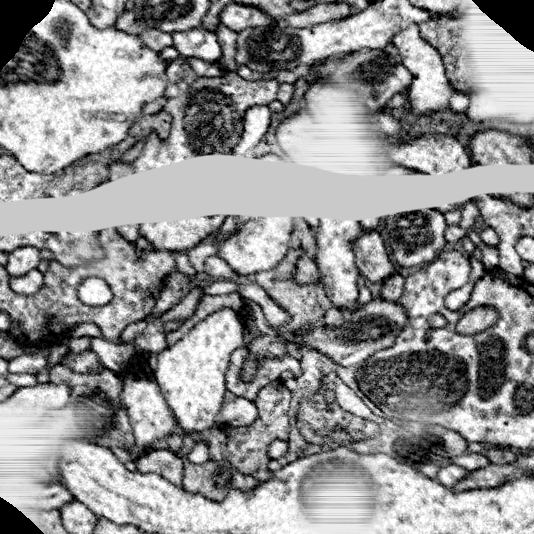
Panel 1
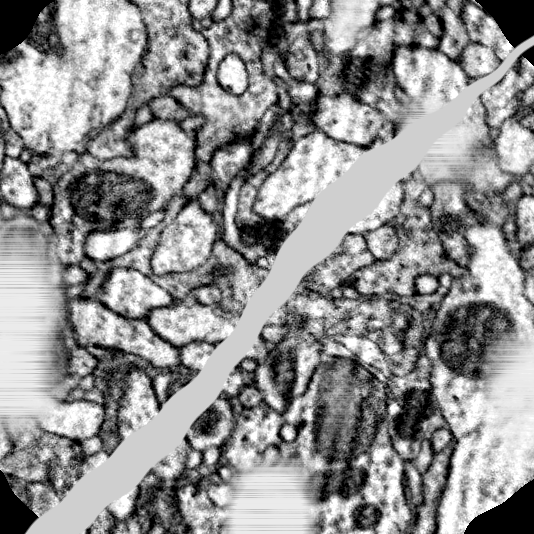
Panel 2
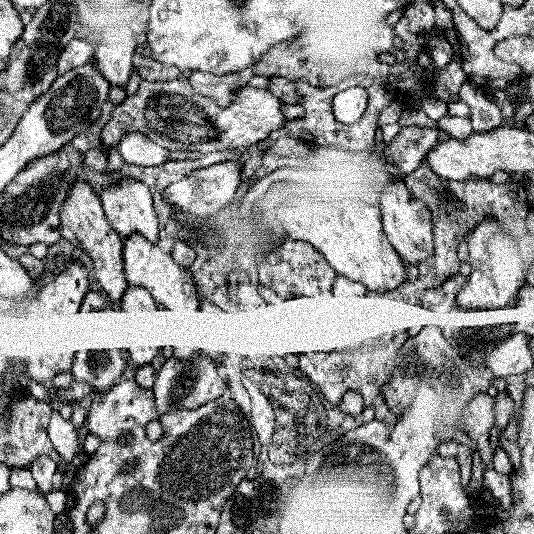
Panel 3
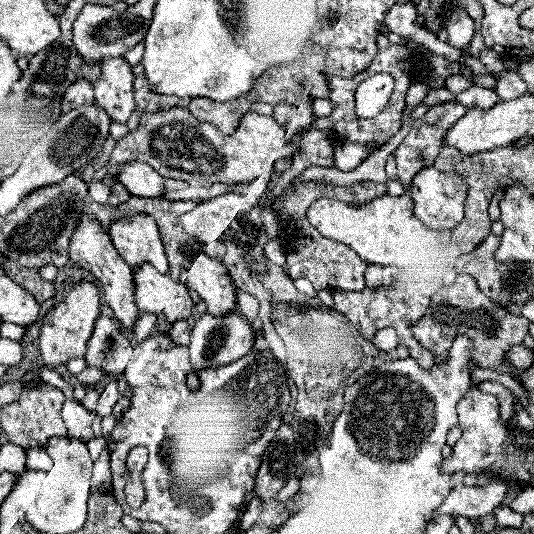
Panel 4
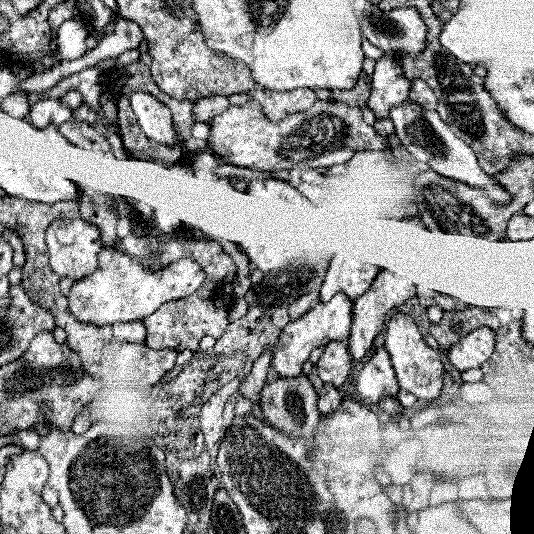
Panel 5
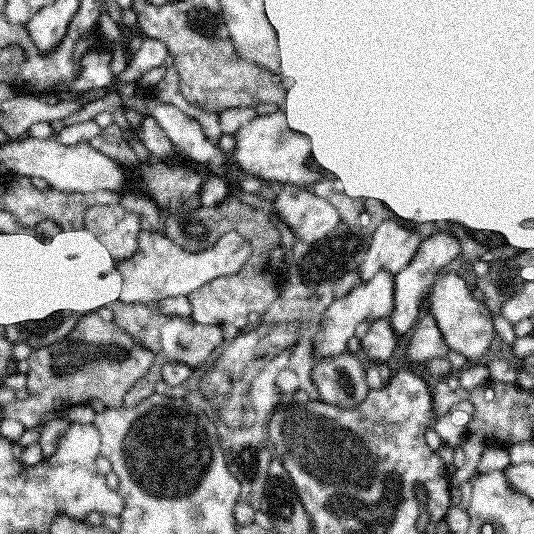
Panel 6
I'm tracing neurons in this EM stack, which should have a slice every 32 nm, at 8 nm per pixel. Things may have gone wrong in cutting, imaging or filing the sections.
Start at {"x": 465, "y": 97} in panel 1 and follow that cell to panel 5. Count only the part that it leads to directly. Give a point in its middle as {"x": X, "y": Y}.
{"x": 475, "y": 375}

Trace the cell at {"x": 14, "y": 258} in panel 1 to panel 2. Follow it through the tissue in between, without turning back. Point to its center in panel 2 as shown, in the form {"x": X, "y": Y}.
{"x": 203, "y": 2}

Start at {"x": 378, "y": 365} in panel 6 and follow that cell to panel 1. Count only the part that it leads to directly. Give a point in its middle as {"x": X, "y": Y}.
{"x": 392, "y": 287}

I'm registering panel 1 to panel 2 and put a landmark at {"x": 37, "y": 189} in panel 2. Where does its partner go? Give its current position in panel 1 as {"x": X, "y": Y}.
{"x": 206, "y": 65}

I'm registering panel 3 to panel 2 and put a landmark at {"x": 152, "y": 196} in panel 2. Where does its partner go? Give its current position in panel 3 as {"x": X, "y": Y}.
{"x": 209, "y": 138}

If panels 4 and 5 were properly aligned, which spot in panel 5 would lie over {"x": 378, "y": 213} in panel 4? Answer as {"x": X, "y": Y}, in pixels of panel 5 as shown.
{"x": 134, "y": 269}

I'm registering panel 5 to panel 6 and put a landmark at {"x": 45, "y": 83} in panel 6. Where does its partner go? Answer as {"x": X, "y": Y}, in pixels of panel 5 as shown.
{"x": 21, "y": 53}

